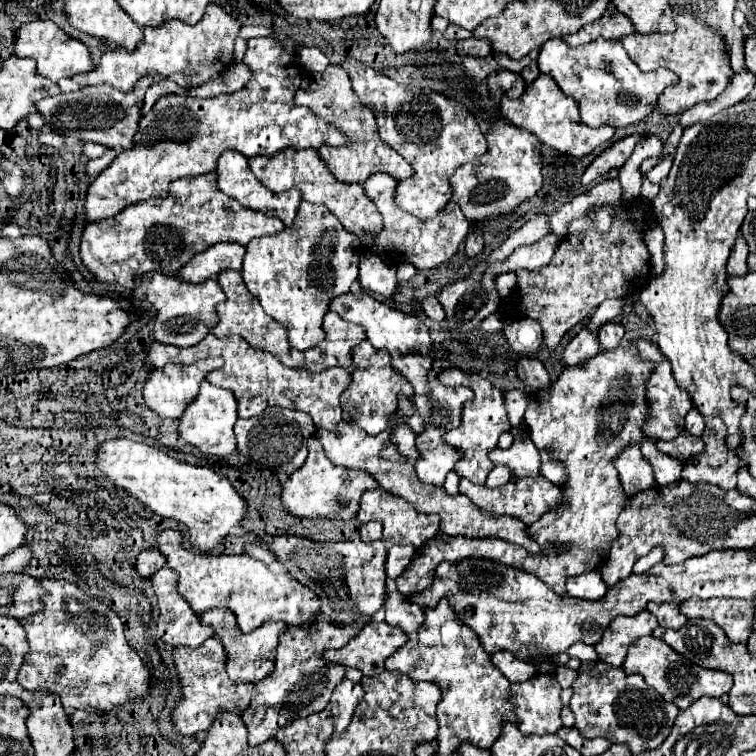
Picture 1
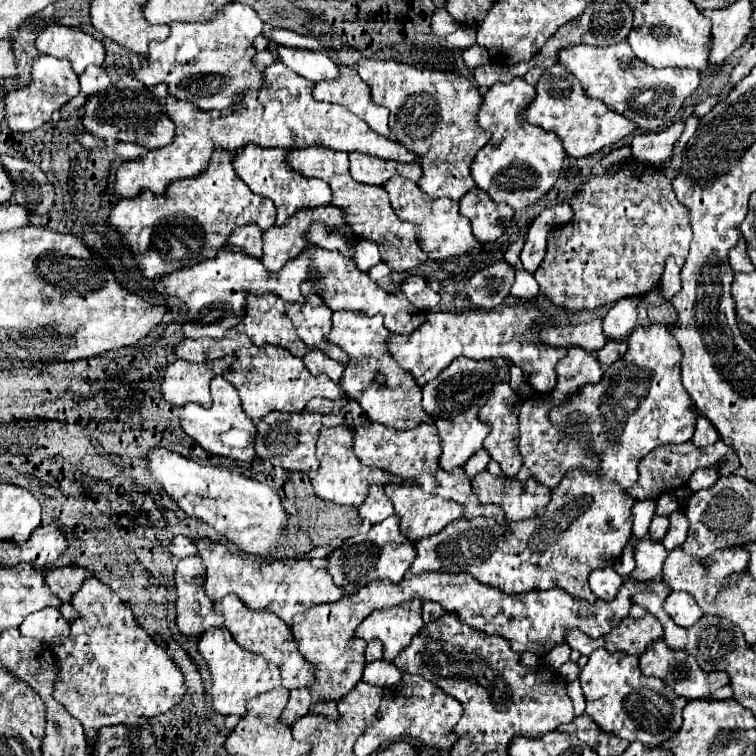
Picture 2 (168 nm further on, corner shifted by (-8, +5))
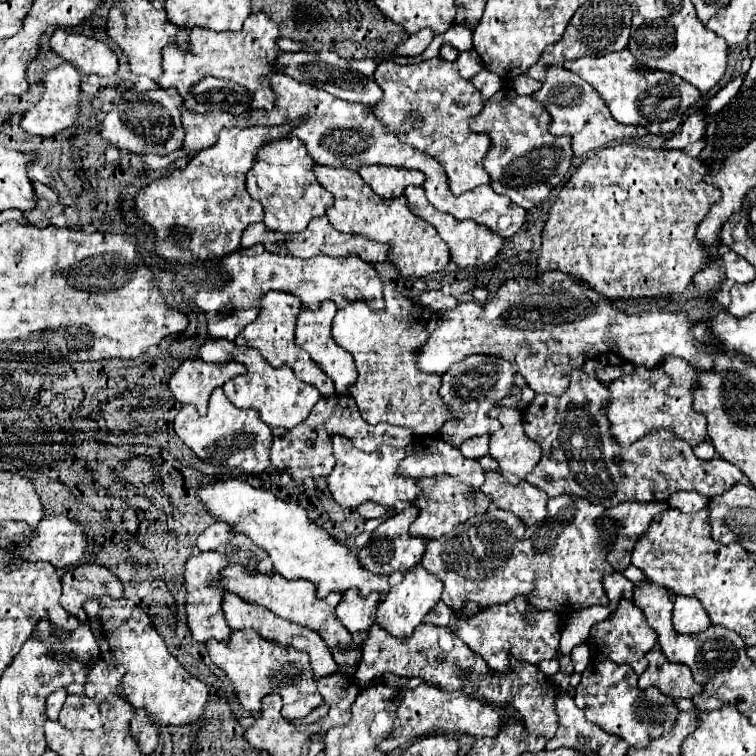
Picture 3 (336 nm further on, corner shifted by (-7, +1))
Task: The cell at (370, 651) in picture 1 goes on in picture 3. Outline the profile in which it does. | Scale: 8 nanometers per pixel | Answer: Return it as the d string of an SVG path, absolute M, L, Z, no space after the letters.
M418 567L416 571L408 571L404 579L396 587L392 587L386 599L378 605L376 625L380 625L394 637L408 637L440 601L440 593L442 593L442 581L436 575L424 571L422 567Z

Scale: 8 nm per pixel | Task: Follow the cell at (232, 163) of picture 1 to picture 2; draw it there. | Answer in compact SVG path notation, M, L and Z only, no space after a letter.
M247 145L243 147L235 161L233 167L237 175L247 183L247 187L253 193L269 197L275 207L279 209L279 225L285 225L285 221L295 215L299 209L313 209L319 205L329 205L331 203L331 189L325 181L313 179L313 177L303 177L301 173L293 171L287 163L287 153L289 149L261 149L257 145Z

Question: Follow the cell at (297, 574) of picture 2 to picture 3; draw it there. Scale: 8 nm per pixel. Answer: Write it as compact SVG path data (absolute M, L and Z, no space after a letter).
M228 563L220 571L218 587L224 589L224 591L236 593L244 601L250 601L254 605L262 605L262 607L270 609L274 615L280 615L282 619L294 621L294 623L298 623L302 627L308 627L308 629L316 631L320 637L324 637L324 641L332 649L336 665L346 665L346 663L354 665L354 663L360 661L360 649L356 649L352 645L348 629L344 629L344 625L340 625L340 621L336 621L336 617L332 613L332 609L340 603L342 593L330 593L326 599L318 599L318 585L312 583L312 581L308 581L308 579L288 581L288 579L280 577L278 573L266 577L260 571L250 571L248 567L236 565L236 563Z

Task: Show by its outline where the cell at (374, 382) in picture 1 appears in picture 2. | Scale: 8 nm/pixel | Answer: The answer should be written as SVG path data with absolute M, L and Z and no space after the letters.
M517 303L517 305L503 305L503 309L495 309L495 311L483 311L483 309L463 309L459 313L453 311L427 311L427 317L421 325L421 329L417 329L417 333L411 335L391 335L387 339L387 347L393 355L393 359L405 369L409 371L415 381L423 387L427 385L431 379L435 379L443 369L447 369L447 365L465 355L471 359L495 359L495 357L503 357L509 359L511 363L515 363L517 367L523 369L527 381L537 393L549 393L557 385L557 373L555 373L555 365L559 363L559 359L563 359L567 355L567 347L551 347L545 345L539 339L539 333L545 327L551 327L553 319L543 313L541 309L537 309L535 303Z

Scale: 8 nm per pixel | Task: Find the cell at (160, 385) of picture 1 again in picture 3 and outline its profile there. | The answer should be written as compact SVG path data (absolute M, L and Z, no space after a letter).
M200 359L184 361L170 377L170 393L182 405L194 405L200 415L206 413L208 397L214 387L244 373L242 363L204 363Z

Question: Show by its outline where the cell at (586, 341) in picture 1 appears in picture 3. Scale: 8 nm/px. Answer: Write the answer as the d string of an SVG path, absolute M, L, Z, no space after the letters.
M574 369L570 377L570 387L562 397L554 401L556 407L544 407L544 403L536 403L532 407L530 403L524 409L524 431L542 449L542 459L538 461L534 471L526 475L526 481L530 485L542 489L548 497L574 493L590 499L594 505L604 505L606 509L610 509L624 501L666 501L670 495L678 491L698 491L706 497L712 497L728 491L730 485L742 479L742 471L736 469L732 463L724 461L722 457L702 461L692 453L692 447L688 443L684 443L678 437L672 437L672 433L668 431L648 435L636 441L636 445L632 445L630 449L622 449L620 445L616 445L616 441L612 441L612 435L608 433L604 401L608 401L608 389L596 379L596 375L588 375L582 369Z

